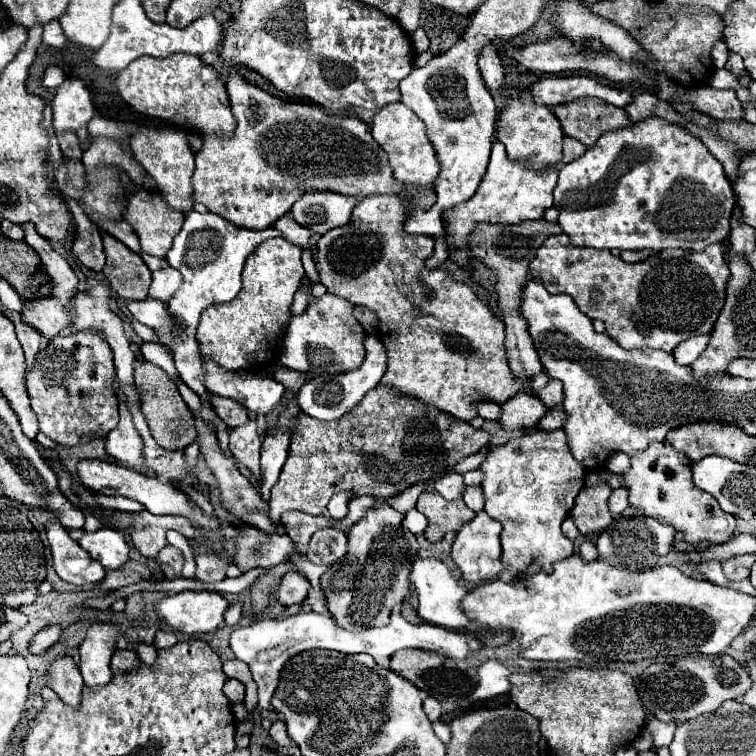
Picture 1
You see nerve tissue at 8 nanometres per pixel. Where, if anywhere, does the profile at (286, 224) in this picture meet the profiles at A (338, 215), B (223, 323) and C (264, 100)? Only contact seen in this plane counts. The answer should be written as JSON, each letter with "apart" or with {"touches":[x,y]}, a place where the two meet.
{"A":{"touches":[302,225]},"B":{"touches":[291,243]},"C":{"touches":[280,218]}}

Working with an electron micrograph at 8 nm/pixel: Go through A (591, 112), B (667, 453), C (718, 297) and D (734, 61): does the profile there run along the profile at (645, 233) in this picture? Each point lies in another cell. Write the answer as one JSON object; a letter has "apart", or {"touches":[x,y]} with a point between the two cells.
{"A":{"touches":[609,131]},"B":"apart","C":{"touches":[687,249]},"D":"apart"}

